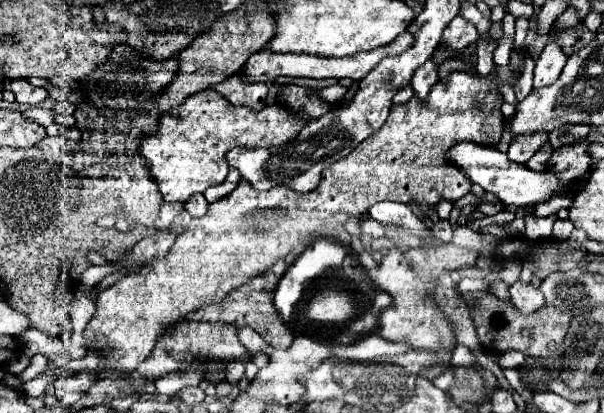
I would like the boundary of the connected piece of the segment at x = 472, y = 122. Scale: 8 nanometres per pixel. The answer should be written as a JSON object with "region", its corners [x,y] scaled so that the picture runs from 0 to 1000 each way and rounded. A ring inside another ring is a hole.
{"region":[[[849,119],[843,157],[820,157],[810,182],[750,172],[737,206],[733,196],[717,206],[704,245],[687,230],[671,254],[651,254],[634,308],[575,380],[541,404],[525,458],[512,467],[492,467],[475,448],[425,462],[412,438],[396,433],[386,467],[349,492],[339,525],[313,540],[267,632],[214,661],[164,709],[161,753],[141,797],[141,821],[147,831],[167,801],[180,821],[180,845],[167,855],[171,879],[164,893],[144,908],[157,918],[174,889],[200,903],[224,898],[257,840],[267,787],[290,782],[333,738],[363,734],[382,700],[445,656],[459,627],[475,622],[492,598],[498,574],[515,564],[518,521],[575,530],[604,521],[618,492],[637,482],[661,492],[687,482],[707,506],[707,496],[724,496],[727,482],[757,487],[773,472],[783,443],[763,419],[763,404],[740,385],[740,370],[750,351],[770,341],[806,356],[826,351],[836,293],[826,201],[849,211],[873,138],[879,138],[876,123]]]}

